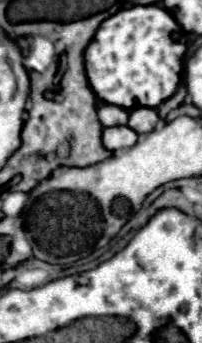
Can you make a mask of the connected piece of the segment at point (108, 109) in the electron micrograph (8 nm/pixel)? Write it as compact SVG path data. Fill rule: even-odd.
M99 103L99 121L103 127L115 127L115 125L127 125L129 113L123 107L115 107L109 103Z

